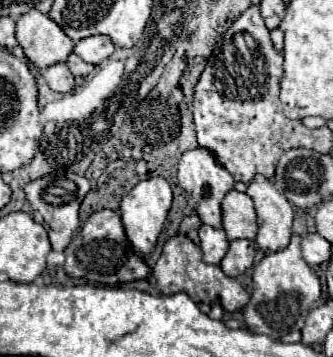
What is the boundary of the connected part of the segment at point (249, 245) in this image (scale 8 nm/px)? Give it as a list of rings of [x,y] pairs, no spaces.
[[[233,240],[219,266],[227,276],[239,276],[247,268],[253,266],[253,260],[255,260],[253,242],[251,240]]]

